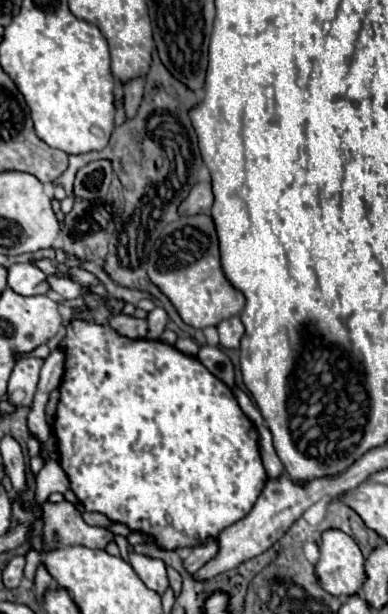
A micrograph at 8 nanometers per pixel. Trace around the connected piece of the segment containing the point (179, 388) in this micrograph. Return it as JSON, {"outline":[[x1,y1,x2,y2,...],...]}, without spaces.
{"outline":[[70,322,66,326,66,336,62,338,60,344,66,346,66,378,60,384,60,402,58,402,52,432,56,434,60,464,70,478,72,492,78,496,78,500,84,504,86,510,102,512,114,522,120,522,120,524,130,526,132,530,144,532,160,548,166,548,166,550,198,546,204,538,216,536,220,530,238,522,238,518,244,518,252,510,254,502,258,500,266,484,266,470,262,466,260,452,258,452,258,430,240,410,230,388,222,380,218,380,214,374,210,374,210,370,206,370,206,366,202,366,198,358,186,356,174,346,158,342,158,340,128,340,116,334,108,324,90,326,90,322]]}

